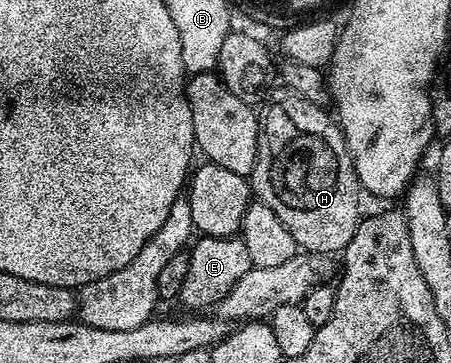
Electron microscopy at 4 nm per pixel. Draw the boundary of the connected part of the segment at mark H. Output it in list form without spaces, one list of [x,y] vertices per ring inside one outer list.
[[[290,93],[287,99],[278,99],[266,112],[261,112],[258,125],[258,152],[256,153],[256,165],[254,171],[248,177],[253,194],[257,202],[268,205],[276,217],[292,233],[292,237],[297,241],[299,248],[303,252],[321,251],[323,253],[341,253],[345,251],[348,241],[352,241],[352,233],[356,233],[360,212],[358,212],[358,195],[360,196],[360,184],[358,175],[354,172],[354,158],[350,156],[350,150],[346,147],[346,136],[342,133],[342,128],[338,126],[335,118],[326,107],[318,107],[312,101],[301,99],[297,93]]]

